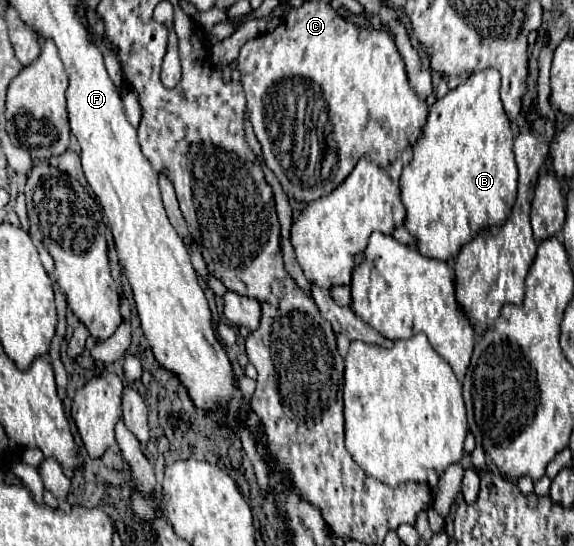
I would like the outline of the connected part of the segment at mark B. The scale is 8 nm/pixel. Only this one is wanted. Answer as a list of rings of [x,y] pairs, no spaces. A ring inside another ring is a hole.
[[[482,69],[472,73],[454,91],[438,99],[430,107],[430,121],[426,121],[422,139],[414,147],[412,161],[404,167],[400,177],[400,199],[406,209],[406,229],[416,239],[416,249],[424,257],[452,261],[462,245],[470,243],[484,227],[502,227],[516,199],[518,169],[512,153],[510,119],[500,101],[500,73],[496,69]]]

